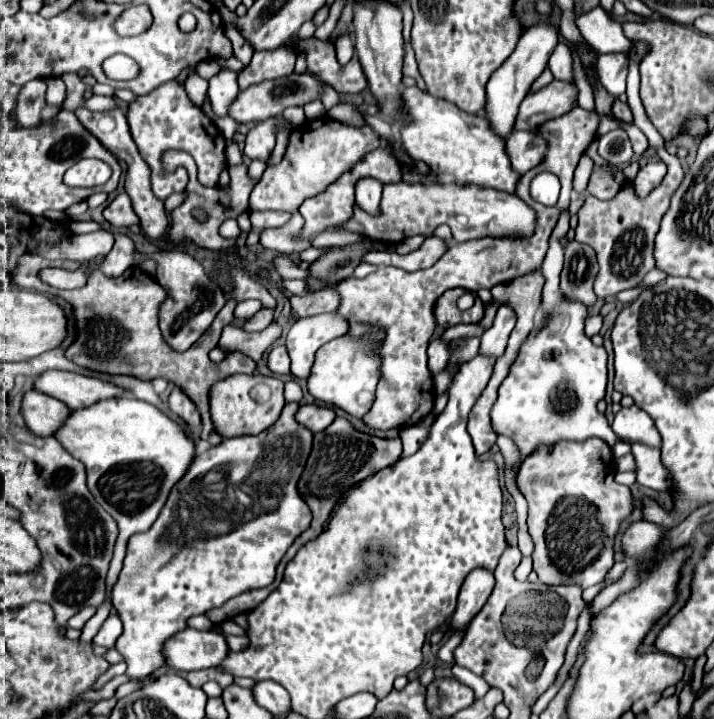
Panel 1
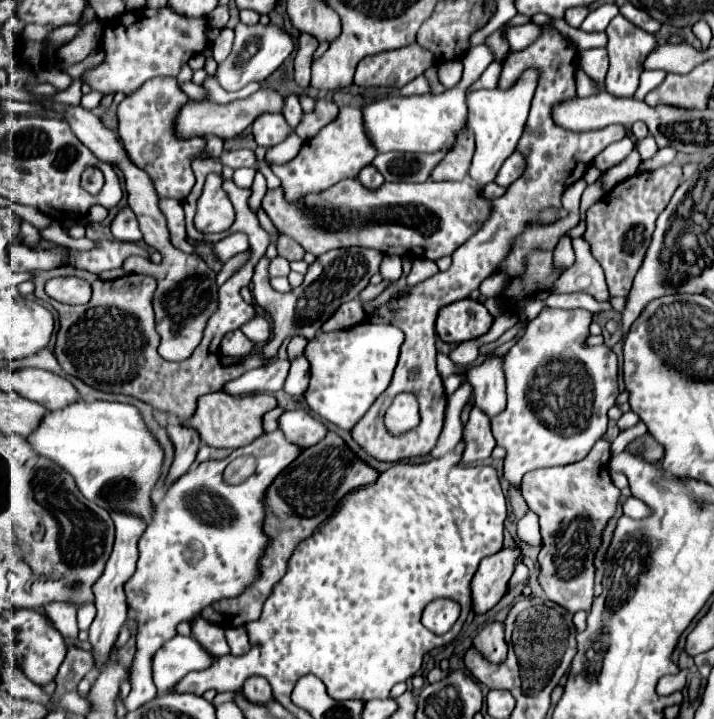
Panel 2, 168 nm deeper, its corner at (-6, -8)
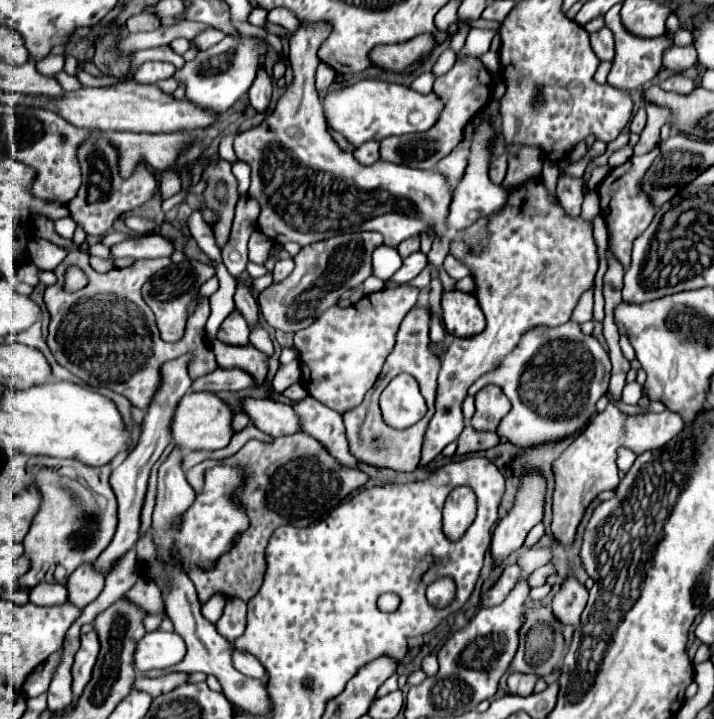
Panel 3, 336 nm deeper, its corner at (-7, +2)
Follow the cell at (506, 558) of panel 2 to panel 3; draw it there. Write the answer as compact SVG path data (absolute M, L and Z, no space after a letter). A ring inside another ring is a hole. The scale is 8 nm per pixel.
M530 472L522 478L514 508L494 528L490 544L494 566L500 566L512 552L522 548L526 534L542 520L542 502L544 480L536 472Z

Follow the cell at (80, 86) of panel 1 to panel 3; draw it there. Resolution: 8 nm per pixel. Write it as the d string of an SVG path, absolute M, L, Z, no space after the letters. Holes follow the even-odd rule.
M48 56L48 58L42 58L38 64L38 72L44 74L44 76L56 76L58 70L64 68L64 56Z

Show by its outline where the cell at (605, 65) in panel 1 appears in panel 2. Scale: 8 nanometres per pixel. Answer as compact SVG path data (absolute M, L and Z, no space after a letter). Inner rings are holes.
M621 14L609 22L605 34L607 34L605 48L609 52L609 72L605 76L605 90L613 96L633 96L639 86L639 76L645 70L643 62L657 48L657 40L655 40L655 36L651 36L651 34L643 32L641 28L633 26L631 22L627 22Z

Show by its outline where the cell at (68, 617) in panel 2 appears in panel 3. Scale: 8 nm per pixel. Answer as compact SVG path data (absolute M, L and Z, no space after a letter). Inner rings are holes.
M40 584L32 588L30 602L36 606L60 606L68 602L68 590L62 584Z

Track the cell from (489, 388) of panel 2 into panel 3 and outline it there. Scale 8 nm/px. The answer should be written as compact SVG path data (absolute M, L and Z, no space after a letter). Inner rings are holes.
M488 384L476 394L476 414L470 420L470 424L476 430L496 430L498 422L508 412L510 412L510 400L498 386Z

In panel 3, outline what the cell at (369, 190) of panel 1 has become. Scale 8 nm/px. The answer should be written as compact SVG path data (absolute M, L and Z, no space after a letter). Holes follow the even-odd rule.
M364 142L354 150L354 158L362 162L364 166L372 166L374 162L380 160L380 142Z

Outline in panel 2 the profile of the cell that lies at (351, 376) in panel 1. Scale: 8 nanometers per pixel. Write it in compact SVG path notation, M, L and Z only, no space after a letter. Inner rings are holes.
M367 318L345 330L319 332L305 346L305 356L311 364L311 382L307 388L309 408L341 430L351 430L389 386L401 344L403 332L395 324L373 324Z

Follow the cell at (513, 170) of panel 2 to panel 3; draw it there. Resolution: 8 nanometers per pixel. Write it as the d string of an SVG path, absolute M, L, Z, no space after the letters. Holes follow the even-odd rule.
M500 154L500 158L494 158L492 166L490 166L492 182L494 184L502 184L506 172L508 172L508 154Z

